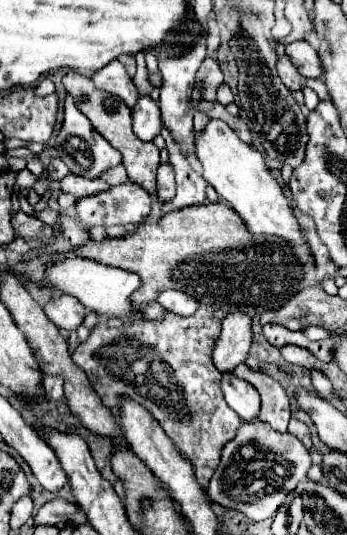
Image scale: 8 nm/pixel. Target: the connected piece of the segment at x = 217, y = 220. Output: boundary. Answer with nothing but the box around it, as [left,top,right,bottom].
[69,203,305,311]

